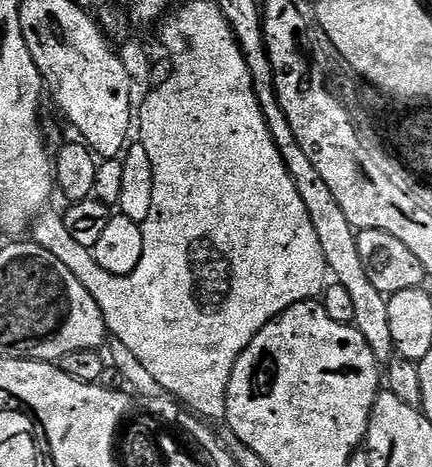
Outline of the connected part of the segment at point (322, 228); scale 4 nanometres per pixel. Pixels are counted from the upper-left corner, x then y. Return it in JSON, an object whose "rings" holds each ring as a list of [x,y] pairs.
{"rings":[[[286,129],[275,132],[274,144],[296,185],[296,193],[300,193],[300,201],[304,201],[304,209],[308,209],[308,221],[312,221],[312,229],[316,229],[316,237],[320,241],[320,250],[326,258],[327,272],[332,276],[333,282],[344,285],[353,302],[356,312],[352,326],[368,341],[368,349],[378,359],[379,364],[389,364],[395,358],[394,342],[392,341],[392,328],[388,325],[388,296],[380,293],[376,285],[372,285],[367,271],[364,269],[364,261],[360,261],[360,245],[358,244],[358,231],[348,221],[344,209],[336,202],[332,189],[324,182],[324,177],[312,165],[308,153],[300,149],[300,141],[296,141],[296,133]]]}

